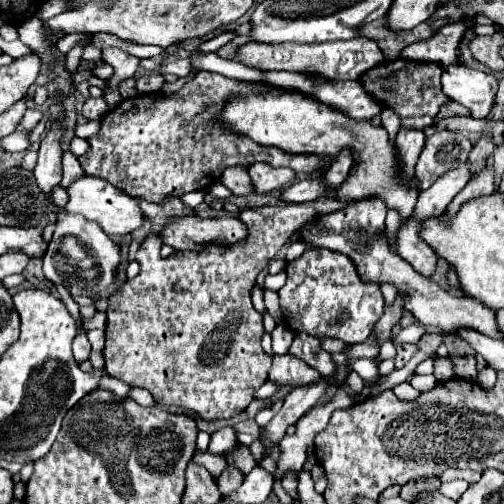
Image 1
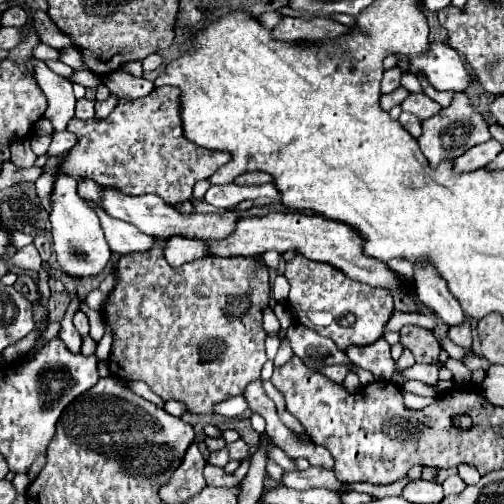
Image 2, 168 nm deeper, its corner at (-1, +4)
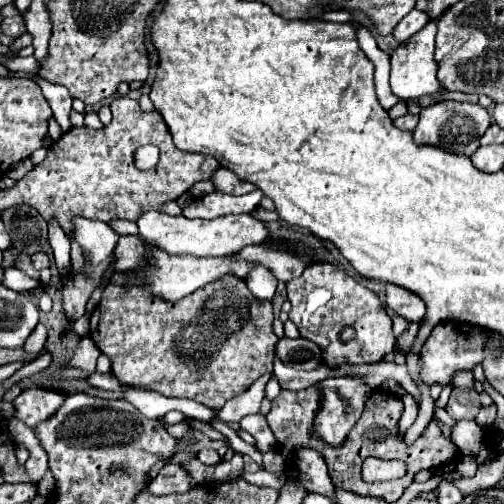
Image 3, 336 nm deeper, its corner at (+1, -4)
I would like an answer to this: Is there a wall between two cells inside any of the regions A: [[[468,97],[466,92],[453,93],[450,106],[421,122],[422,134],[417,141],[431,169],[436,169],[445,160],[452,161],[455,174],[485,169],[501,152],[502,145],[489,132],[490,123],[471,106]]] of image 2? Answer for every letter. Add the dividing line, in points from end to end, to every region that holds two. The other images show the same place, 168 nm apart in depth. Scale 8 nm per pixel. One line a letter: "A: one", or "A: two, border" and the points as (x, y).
A: two, border (491, 138), (473, 145), (452, 161)

